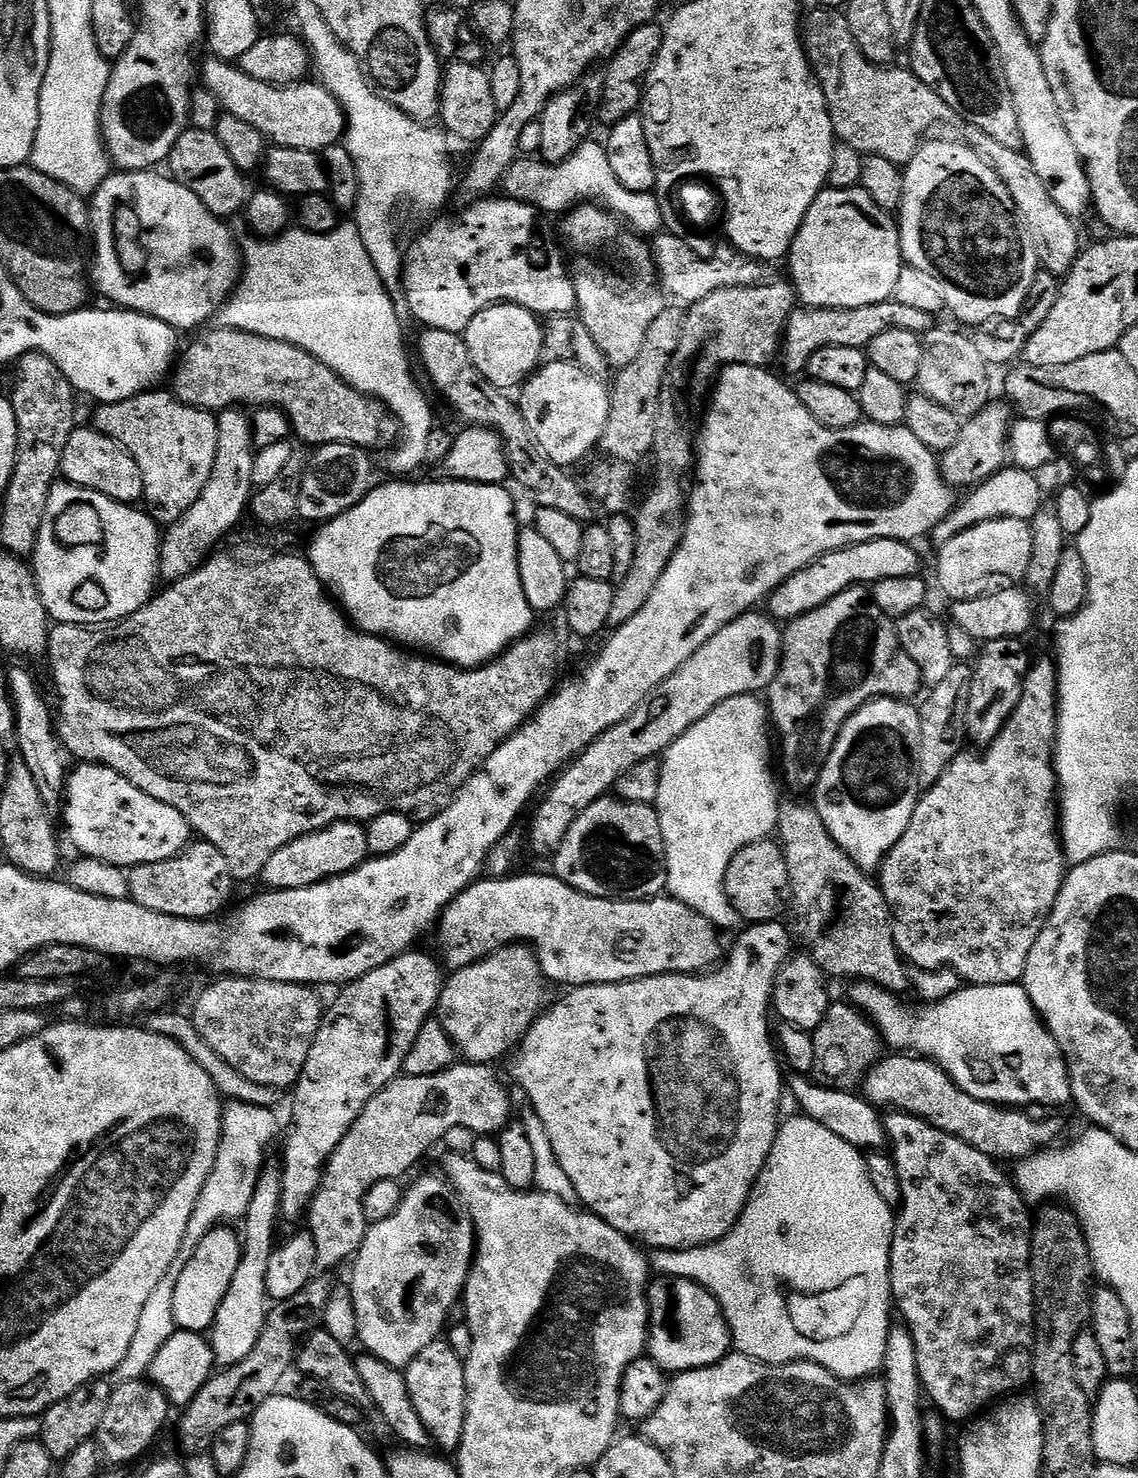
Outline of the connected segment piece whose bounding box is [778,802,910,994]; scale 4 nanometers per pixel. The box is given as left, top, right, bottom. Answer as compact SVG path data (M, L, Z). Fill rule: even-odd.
M781 803L778 840L784 849L790 874L790 896L794 901L794 908L796 904L796 920L804 931L804 944L808 947L805 949L812 961L824 969L829 977L841 976L847 982L868 980L888 992L908 992L910 972L894 942L892 911L888 908L884 891L869 873L862 871L853 862L850 854L846 854L846 850L842 850L838 842L834 842L834 838L830 838L830 830L826 830L826 822L822 822L815 807L811 803Z

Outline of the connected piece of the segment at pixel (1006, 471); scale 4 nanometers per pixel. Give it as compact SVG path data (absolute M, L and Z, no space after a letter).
M1006 466L988 480L979 484L961 503L953 507L952 512L932 531L933 538L944 543L956 537L962 530L972 529L984 521L998 520L1002 517L1014 517L1031 521L1044 506L1044 495L1038 487L1035 473L1024 471L1015 466Z

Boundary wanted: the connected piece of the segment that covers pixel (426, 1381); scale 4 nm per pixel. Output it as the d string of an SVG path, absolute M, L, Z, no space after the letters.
M437 1342L414 1357L403 1374L410 1390L410 1402L414 1402L414 1410L418 1410L418 1418L422 1418L422 1426L431 1434L433 1445L455 1453L462 1442L468 1409L464 1361L454 1354L447 1342Z

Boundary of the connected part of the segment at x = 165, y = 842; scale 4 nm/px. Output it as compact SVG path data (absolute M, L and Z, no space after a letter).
M81 763L76 767L70 772L62 809L64 808L64 828L68 831L68 836L79 855L98 858L102 862L110 862L127 870L139 864L169 860L188 847L194 836L193 830L186 822L186 818L182 818L182 814L174 810L174 806L166 806L166 802L150 798L150 794L138 790L138 786L122 778L122 774L104 768L101 764Z

